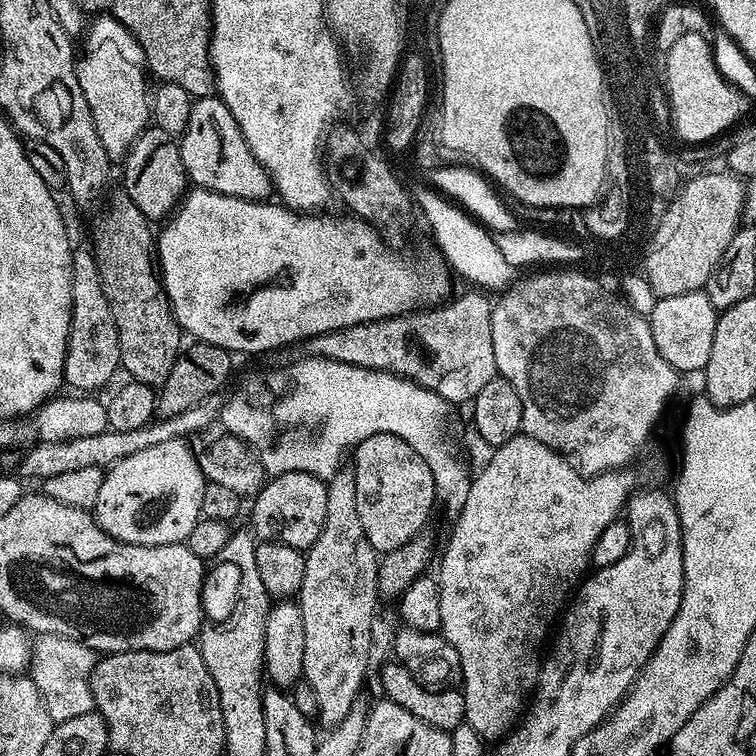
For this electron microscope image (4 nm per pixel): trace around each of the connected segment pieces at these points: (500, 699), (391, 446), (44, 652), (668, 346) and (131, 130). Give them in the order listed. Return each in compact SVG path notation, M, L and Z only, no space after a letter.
M517 434L510 438L509 441L497 447L492 454L493 456L488 460L488 465L480 473L475 473L470 486L470 494L466 494L466 506L462 509L460 515L455 517L453 524L456 525L452 528L452 537L448 540L448 549L445 550L444 557L440 560L440 572L438 571L440 605L442 606L440 632L448 644L454 650L458 650L458 658L460 659L459 679L464 680L464 684L462 683L464 718L466 723L488 742L495 741L497 738L511 732L517 721L521 719L526 708L526 701L540 678L540 665L542 663L540 647L543 646L544 639L546 639L545 644L549 639L548 627L552 623L552 627L557 623L574 586L579 585L582 577L589 571L590 553L598 534L602 534L602 530L625 511L630 495L628 480L623 473L604 472L601 476L591 478L583 476L581 472L576 471L576 466L571 460L565 460L560 453L550 450L542 442L523 434Z
M374 434L356 447L351 460L354 486L358 490L358 518L362 521L362 530L366 530L366 542L370 542L377 554L383 554L390 550L398 550L411 540L417 539L423 533L420 531L423 530L432 507L435 509L438 504L434 474L430 466L426 466L418 450L414 450L414 446L410 446L394 434Z
M49 632L37 635L31 649L30 675L34 686L38 686L38 694L53 725L66 722L70 718L78 718L78 714L93 711L92 671L98 659L97 653L85 644Z
M702 290L659 297L654 310L647 316L658 354L662 354L662 358L666 358L666 362L670 362L677 373L703 373L706 362L710 362L710 346L714 346L717 315L718 310Z
M116 30L113 36L96 36L85 46L84 53L79 53L76 77L106 154L109 158L124 157L128 147L150 124L150 84L147 84L150 76L146 71L142 46L138 46L126 31Z

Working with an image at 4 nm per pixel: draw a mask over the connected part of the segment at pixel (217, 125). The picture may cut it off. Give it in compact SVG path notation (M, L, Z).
M219 95L201 96L191 101L188 109L188 121L184 135L179 137L180 153L184 173L195 187L205 188L218 194L226 194L243 200L264 200L267 192L273 191L272 179L264 171L264 167L254 158L250 146L246 146L246 138L234 122L234 114L220 100Z

